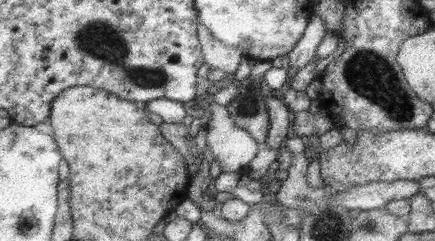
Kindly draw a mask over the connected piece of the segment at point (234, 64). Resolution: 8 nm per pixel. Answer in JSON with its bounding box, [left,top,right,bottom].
[198,22,245,75]

